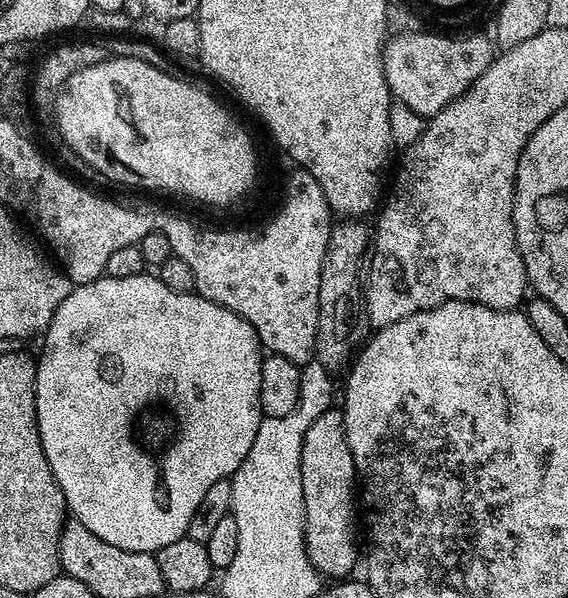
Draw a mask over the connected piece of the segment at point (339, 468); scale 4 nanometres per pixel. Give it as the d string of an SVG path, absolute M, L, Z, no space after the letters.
M340 408L323 411L323 415L307 427L307 435L303 435L301 474L305 496L305 550L309 561L322 578L348 578L357 565L357 537L353 534L353 524L357 521L357 509L359 513L355 500L359 482L351 447L347 447L345 414Z

